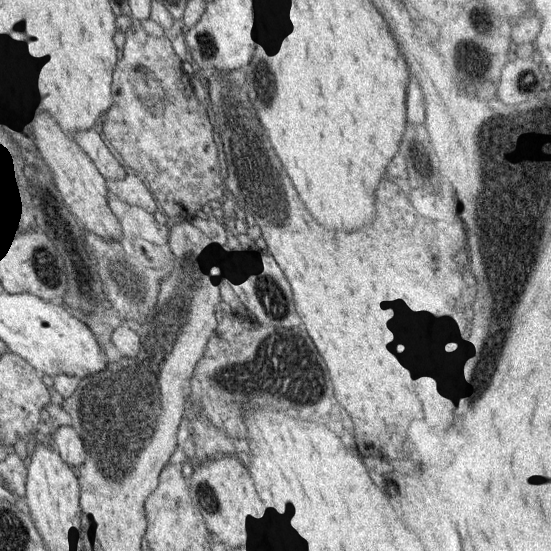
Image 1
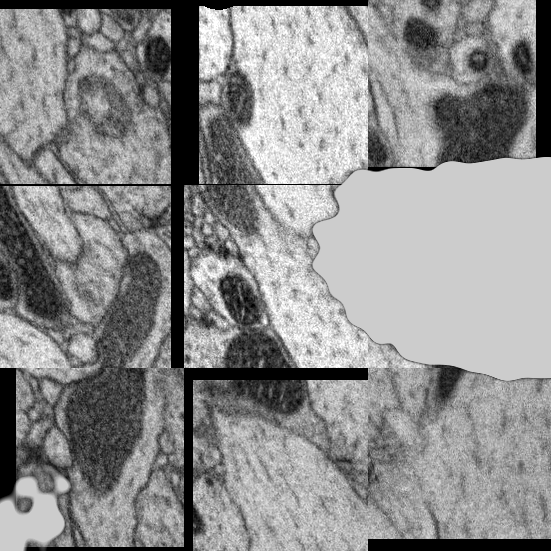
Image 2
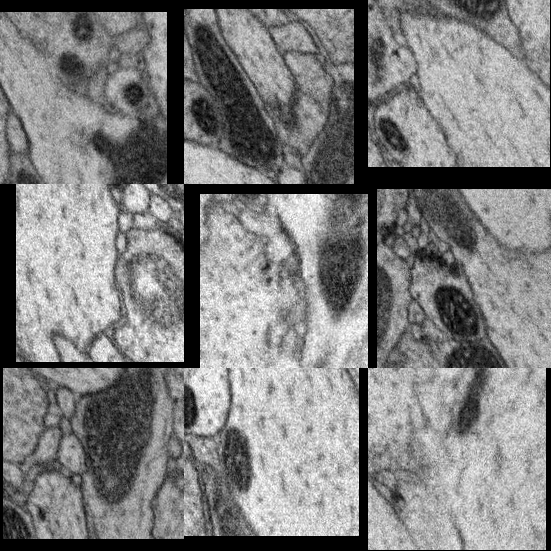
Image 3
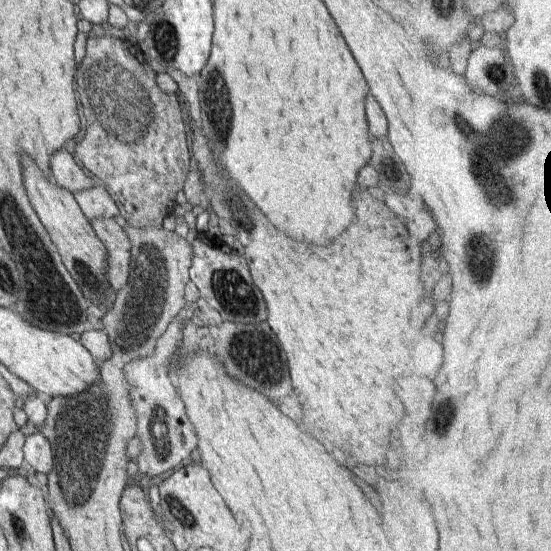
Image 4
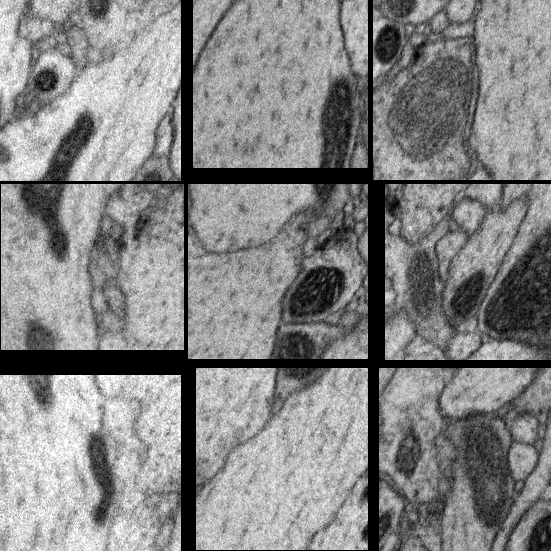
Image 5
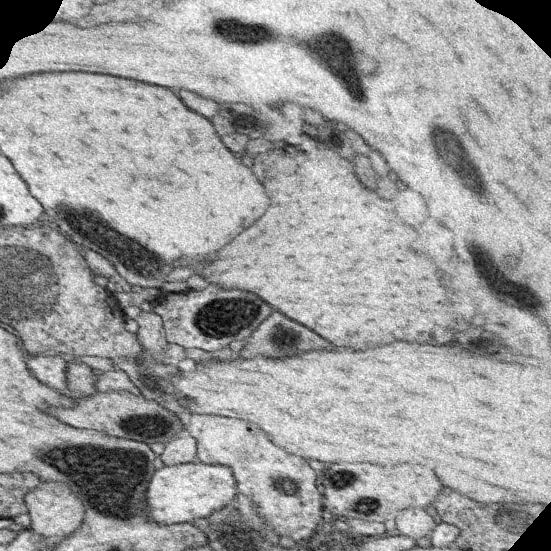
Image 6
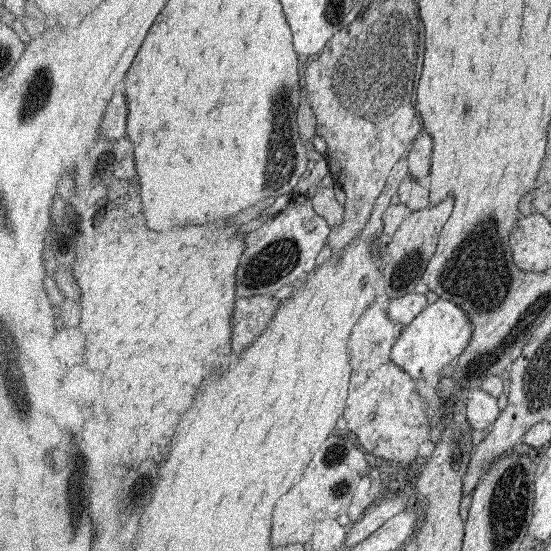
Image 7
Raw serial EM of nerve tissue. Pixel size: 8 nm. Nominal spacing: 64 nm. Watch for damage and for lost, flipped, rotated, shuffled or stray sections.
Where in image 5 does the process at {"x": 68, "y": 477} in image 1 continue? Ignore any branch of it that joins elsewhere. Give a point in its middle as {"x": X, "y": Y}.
{"x": 532, "y": 550}

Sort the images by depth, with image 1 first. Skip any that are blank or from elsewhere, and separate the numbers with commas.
1, 2, 3, 4, 5, 6, 7

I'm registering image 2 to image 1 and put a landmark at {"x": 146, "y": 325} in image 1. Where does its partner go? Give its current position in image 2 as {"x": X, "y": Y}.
{"x": 104, "y": 333}

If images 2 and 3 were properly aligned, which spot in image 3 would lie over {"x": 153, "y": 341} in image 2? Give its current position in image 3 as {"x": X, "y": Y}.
{"x": 386, "y": 355}

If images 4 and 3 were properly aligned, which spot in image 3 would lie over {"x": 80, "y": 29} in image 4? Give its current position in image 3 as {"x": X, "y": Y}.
{"x": 119, "y": 219}

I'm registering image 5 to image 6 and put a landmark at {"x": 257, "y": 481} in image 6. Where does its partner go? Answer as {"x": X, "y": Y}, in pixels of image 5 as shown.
{"x": 428, "y": 430}

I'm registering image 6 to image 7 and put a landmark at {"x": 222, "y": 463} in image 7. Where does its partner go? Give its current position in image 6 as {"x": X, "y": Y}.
{"x": 414, "y": 395}

